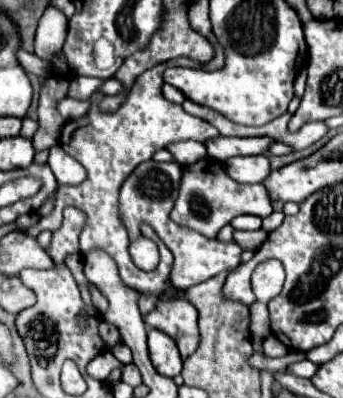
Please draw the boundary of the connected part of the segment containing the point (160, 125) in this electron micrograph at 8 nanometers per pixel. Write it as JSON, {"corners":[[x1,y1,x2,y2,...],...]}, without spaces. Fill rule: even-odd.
{"corners":[[170,60,170,62,162,62,150,70,146,70,144,74,140,74,128,94,128,100,126,104,114,112,114,114,102,114,96,106,98,102,102,100,102,94,100,90,96,90,92,94,92,108,86,116,80,118,82,126,74,130,74,122,66,122,64,130,62,130,62,138,60,138,60,146,64,148,66,154,70,154,72,158,76,158,86,170,88,170,88,180,80,186,60,186,56,190,56,196,54,196,54,210,40,218,40,222,26,230,28,234,38,234,40,230,58,230,60,224,62,224,62,210,66,206,74,206,74,208,80,208,84,214,86,214,86,224,80,232,80,252,86,254,94,248,102,248,106,250,118,264,118,270,120,270,120,276,122,280,142,292,142,294,152,294,152,296,158,296,162,294,168,286,170,286,170,280,168,280,168,274,170,274,170,268,172,268,172,252,162,244,162,240,156,236,154,230,150,230,150,226,142,226,140,232,144,238,150,238,152,242,156,242,158,250,160,250,160,264,156,270,152,272,144,272,140,270,130,254,128,254,128,246,130,246,130,238,128,238,128,232,124,230,120,218,118,218,118,192,120,192,120,186,122,182,126,180,126,176,144,160,150,160,152,154,156,150,162,150,164,146,172,144,172,142,178,142,178,140,212,140,212,138,218,138,218,130,196,118,196,116,190,116,182,110,182,106,178,104,172,104,172,102,164,102,164,96,162,96,162,74,166,70,166,66,181,66,190,68,200,68,201,65,196,62,190,62,190,60]]}

